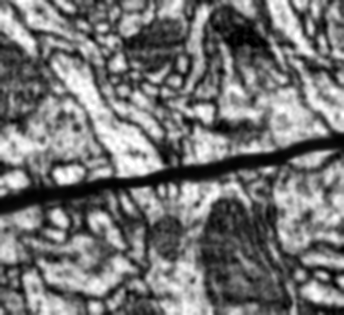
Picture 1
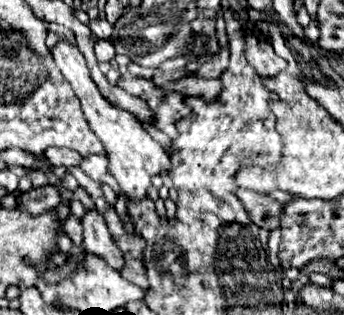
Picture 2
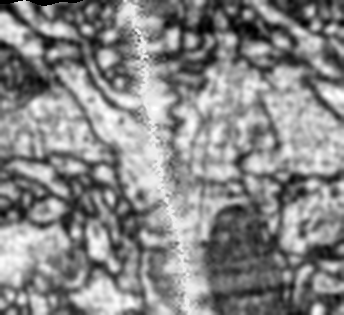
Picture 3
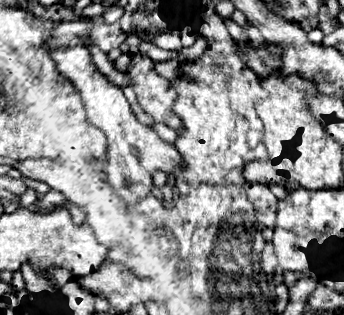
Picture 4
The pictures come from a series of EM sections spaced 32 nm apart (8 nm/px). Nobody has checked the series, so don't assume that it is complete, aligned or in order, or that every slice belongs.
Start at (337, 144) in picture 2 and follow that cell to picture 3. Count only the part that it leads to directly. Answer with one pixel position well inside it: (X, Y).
(314, 143)

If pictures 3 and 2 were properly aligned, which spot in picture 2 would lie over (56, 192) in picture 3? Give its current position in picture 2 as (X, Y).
(52, 181)

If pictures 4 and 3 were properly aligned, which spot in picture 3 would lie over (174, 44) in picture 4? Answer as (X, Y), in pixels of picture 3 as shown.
(173, 48)

